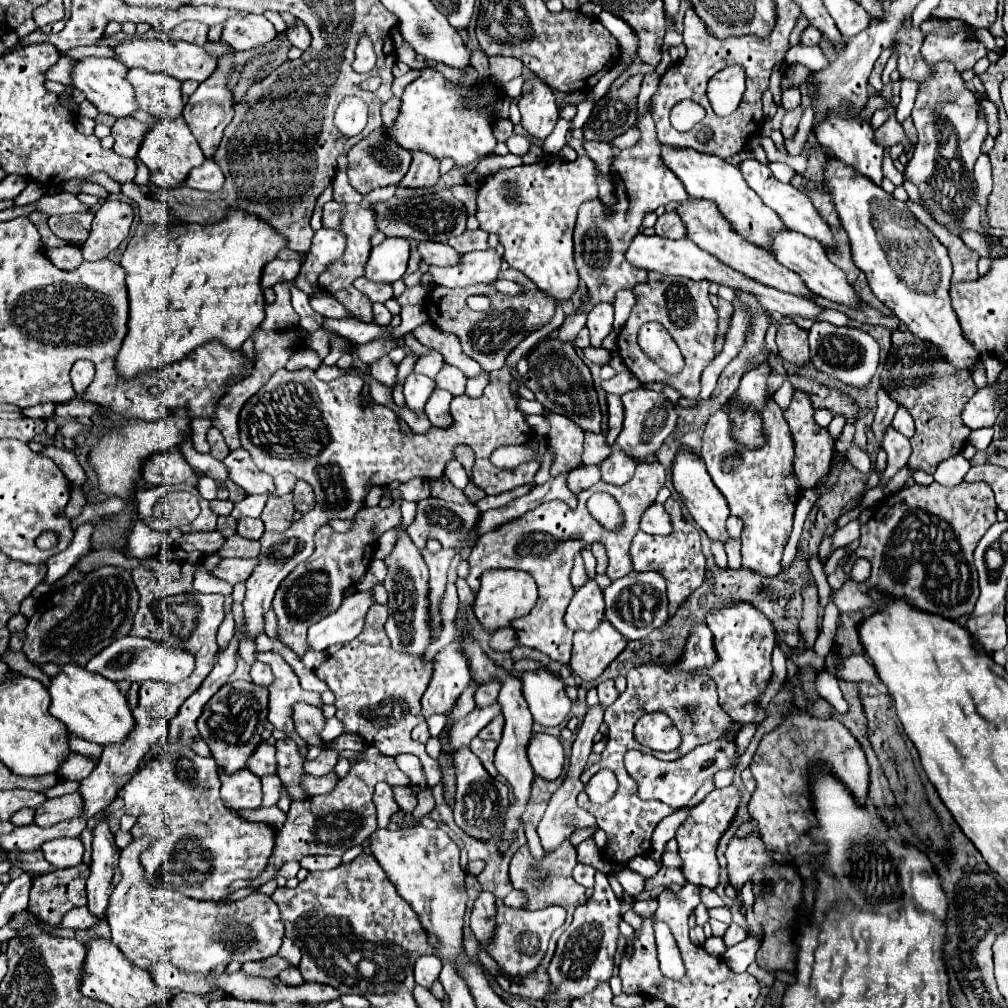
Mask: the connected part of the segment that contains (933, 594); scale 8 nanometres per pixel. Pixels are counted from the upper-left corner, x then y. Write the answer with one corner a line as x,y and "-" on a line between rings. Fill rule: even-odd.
937,482
929,486
913,484
911,488
903,488
891,496
885,496
877,508
873,510
873,516
869,518
867,524
861,526
861,538
859,538
859,548
851,556
849,562
845,562
845,574
851,572
853,562
857,558
867,558
871,562
871,576
865,582
853,582
847,580
837,592
835,592
835,604
841,612
853,612
853,610
873,610
875,604
871,598
867,598
867,590
877,586
879,590
905,598
913,606
957,620
963,614
973,612
975,602
979,598
979,586
977,586
977,570
973,566
973,550
987,532
987,528
997,522
997,504
993,490
985,482
961,482
953,488
941,486

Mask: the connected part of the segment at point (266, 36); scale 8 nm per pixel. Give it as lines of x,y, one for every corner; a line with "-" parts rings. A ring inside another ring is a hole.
237,14
223,22
221,38
235,50
251,50
269,44
277,36
273,24
259,14

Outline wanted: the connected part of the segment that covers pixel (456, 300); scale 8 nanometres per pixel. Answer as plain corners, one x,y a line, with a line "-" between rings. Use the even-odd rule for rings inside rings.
521,274
521,280
515,280
519,284
525,286
525,296
517,296
517,298
509,298
505,294
501,294
495,284
477,284
477,286
467,286
467,288
459,288
459,290
449,290
445,288
445,292
431,292
425,300
425,310
429,314
429,320
443,332
455,334
461,342
463,352
477,360
483,370
491,372
491,370
499,370
507,358
507,354
521,342
525,340
531,332
539,330
543,324
547,324
553,314
555,314
555,306
553,306
553,298
545,296
545,292
541,292
533,280
529,280
-
471,294
487,294
489,298
493,298
491,308
487,312
473,312
467,308
465,300

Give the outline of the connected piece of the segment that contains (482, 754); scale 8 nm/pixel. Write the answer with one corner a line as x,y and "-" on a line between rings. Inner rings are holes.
473,738
471,744
469,744
471,752
481,760
481,764
485,766
485,770
491,774
491,776
497,776
497,770
493,766
493,754
495,754
495,748
497,744
495,742
489,742
489,740
481,740
481,738

